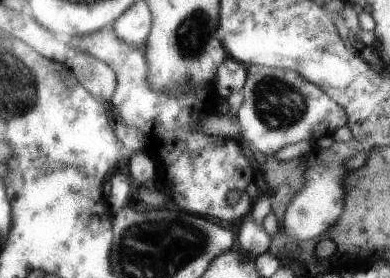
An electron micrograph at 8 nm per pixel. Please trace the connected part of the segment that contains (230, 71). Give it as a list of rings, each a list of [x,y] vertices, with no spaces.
[[[232,56],[220,65],[216,77],[213,79],[214,86],[221,98],[227,99],[229,95],[243,90],[248,78],[248,66],[233,59]]]

